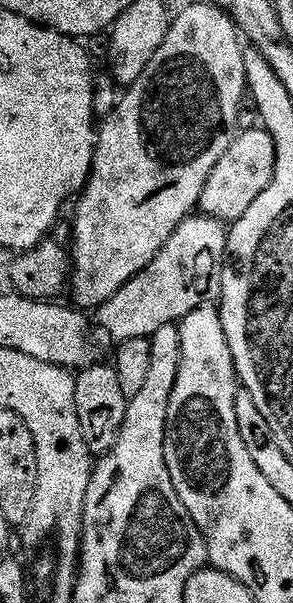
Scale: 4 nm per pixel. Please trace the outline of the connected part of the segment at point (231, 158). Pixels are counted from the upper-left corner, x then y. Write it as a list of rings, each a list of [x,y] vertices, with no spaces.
[[[264,129],[243,131],[234,138],[231,146],[223,153],[223,157],[219,157],[215,169],[211,169],[211,177],[207,177],[203,185],[199,204],[202,216],[224,221],[229,225],[241,219],[243,213],[247,213],[247,209],[255,205],[255,197],[259,197],[259,193],[263,193],[267,185],[271,185],[277,160],[275,145],[268,131]]]

